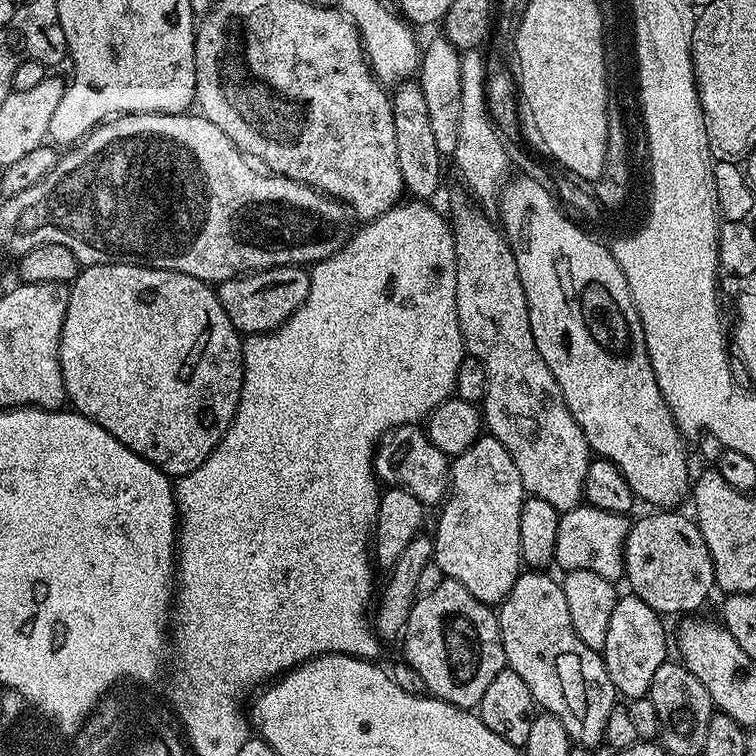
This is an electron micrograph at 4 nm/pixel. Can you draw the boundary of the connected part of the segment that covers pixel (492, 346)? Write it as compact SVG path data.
M459 191L452 196L450 215L450 234L454 238L456 251L456 309L467 355L478 358L478 362L486 366L488 385L482 401L482 420L487 431L498 438L502 446L506 446L506 454L514 458L525 493L542 498L542 502L550 502L550 506L563 514L581 507L584 500L584 479L590 449L578 422L574 422L574 414L570 414L562 398L558 382L554 382L554 374L550 374L550 366L546 366L542 354L538 354L538 346L534 346L526 294L518 278L518 262L514 262L508 241L504 239L501 229L493 221L493 225L488 221L487 214L475 208L480 206L473 203L469 193Z

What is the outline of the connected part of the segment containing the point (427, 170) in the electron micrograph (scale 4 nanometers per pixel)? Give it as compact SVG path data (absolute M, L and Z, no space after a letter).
M404 82L391 93L390 99L394 114L394 142L398 146L398 170L402 170L407 195L417 201L428 202L424 200L430 199L440 188L440 175L444 168L440 165L442 157L438 146L434 146L426 98L422 98L419 83Z

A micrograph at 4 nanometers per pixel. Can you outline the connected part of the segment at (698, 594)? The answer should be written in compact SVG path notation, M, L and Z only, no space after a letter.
M680 510L649 512L652 513L628 529L624 543L624 580L632 587L631 595L642 598L646 606L665 617L679 612L692 614L707 602L708 595L716 588L710 550L691 515L683 516Z

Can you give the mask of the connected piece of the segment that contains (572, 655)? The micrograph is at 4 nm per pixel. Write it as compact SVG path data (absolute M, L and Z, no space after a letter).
M540 570L521 571L514 582L514 590L510 590L508 597L498 605L504 662L522 678L522 682L526 682L526 686L530 686L530 694L534 694L537 705L566 726L566 734L573 745L596 750L604 744L606 718L610 718L610 710L617 707L618 693L610 682L610 674L606 674L603 655L578 638L574 622L570 622L563 583L544 575L548 574Z

